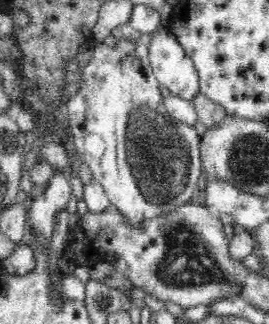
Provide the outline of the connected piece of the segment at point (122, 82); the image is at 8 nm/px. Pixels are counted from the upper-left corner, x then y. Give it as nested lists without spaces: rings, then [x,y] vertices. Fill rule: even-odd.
[[[120,39],[113,47],[96,45],[79,76],[76,89],[73,96],[67,97],[67,105],[62,107],[71,120],[75,147],[91,174],[104,188],[109,202],[129,217],[129,223],[138,225],[143,217],[167,212],[195,197],[196,184],[202,173],[200,136],[194,126],[178,125],[176,118],[167,112],[161,96],[161,84],[152,71],[146,45],[139,40],[131,42]]]

